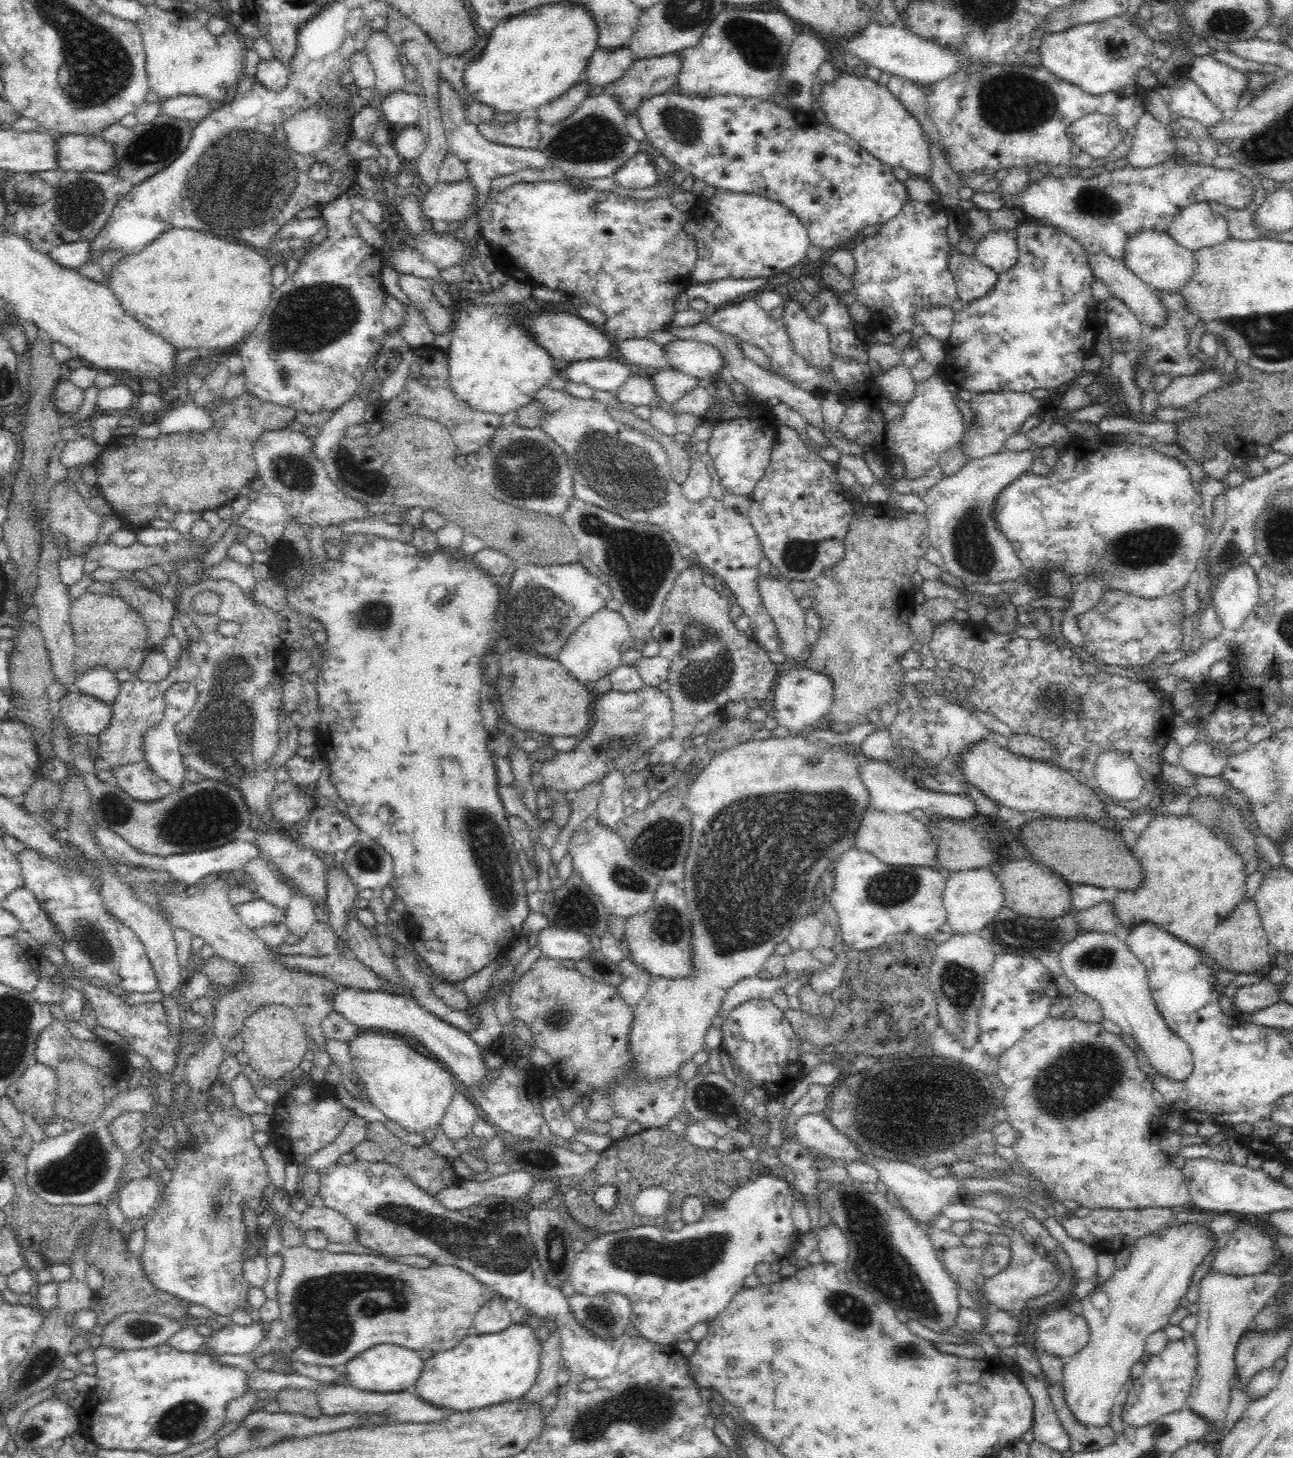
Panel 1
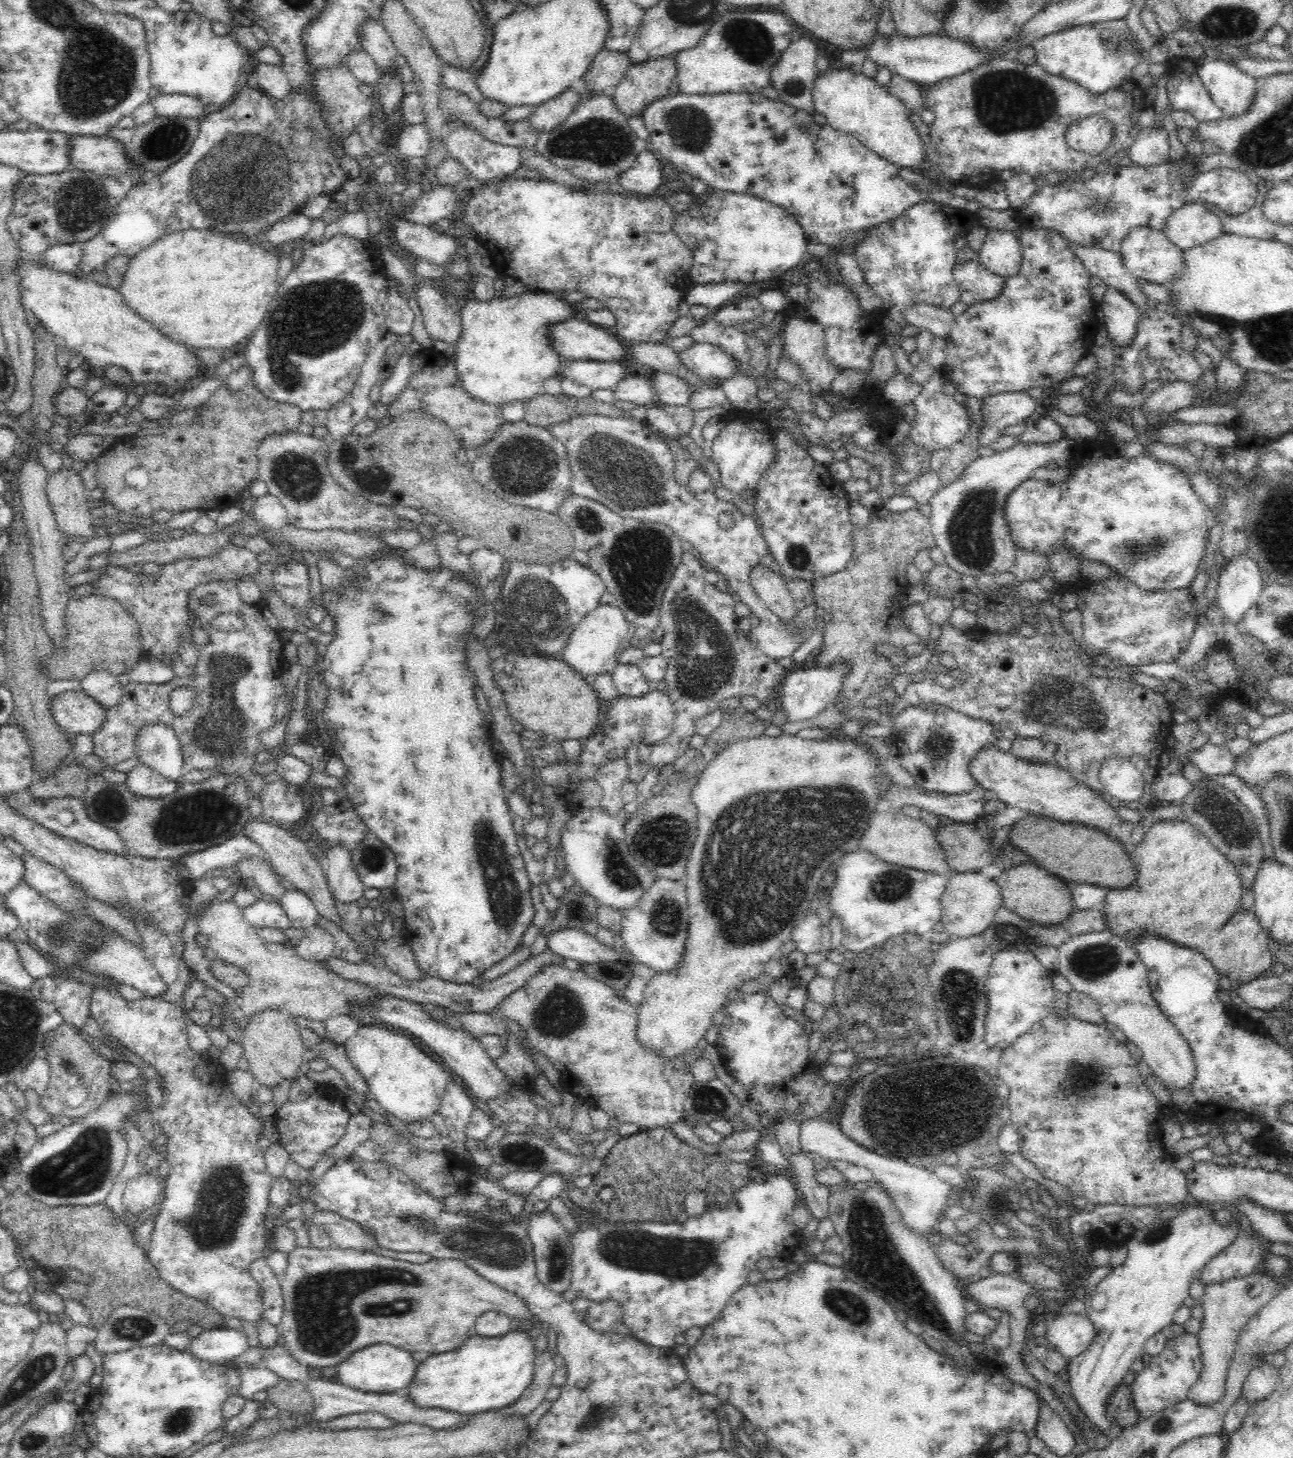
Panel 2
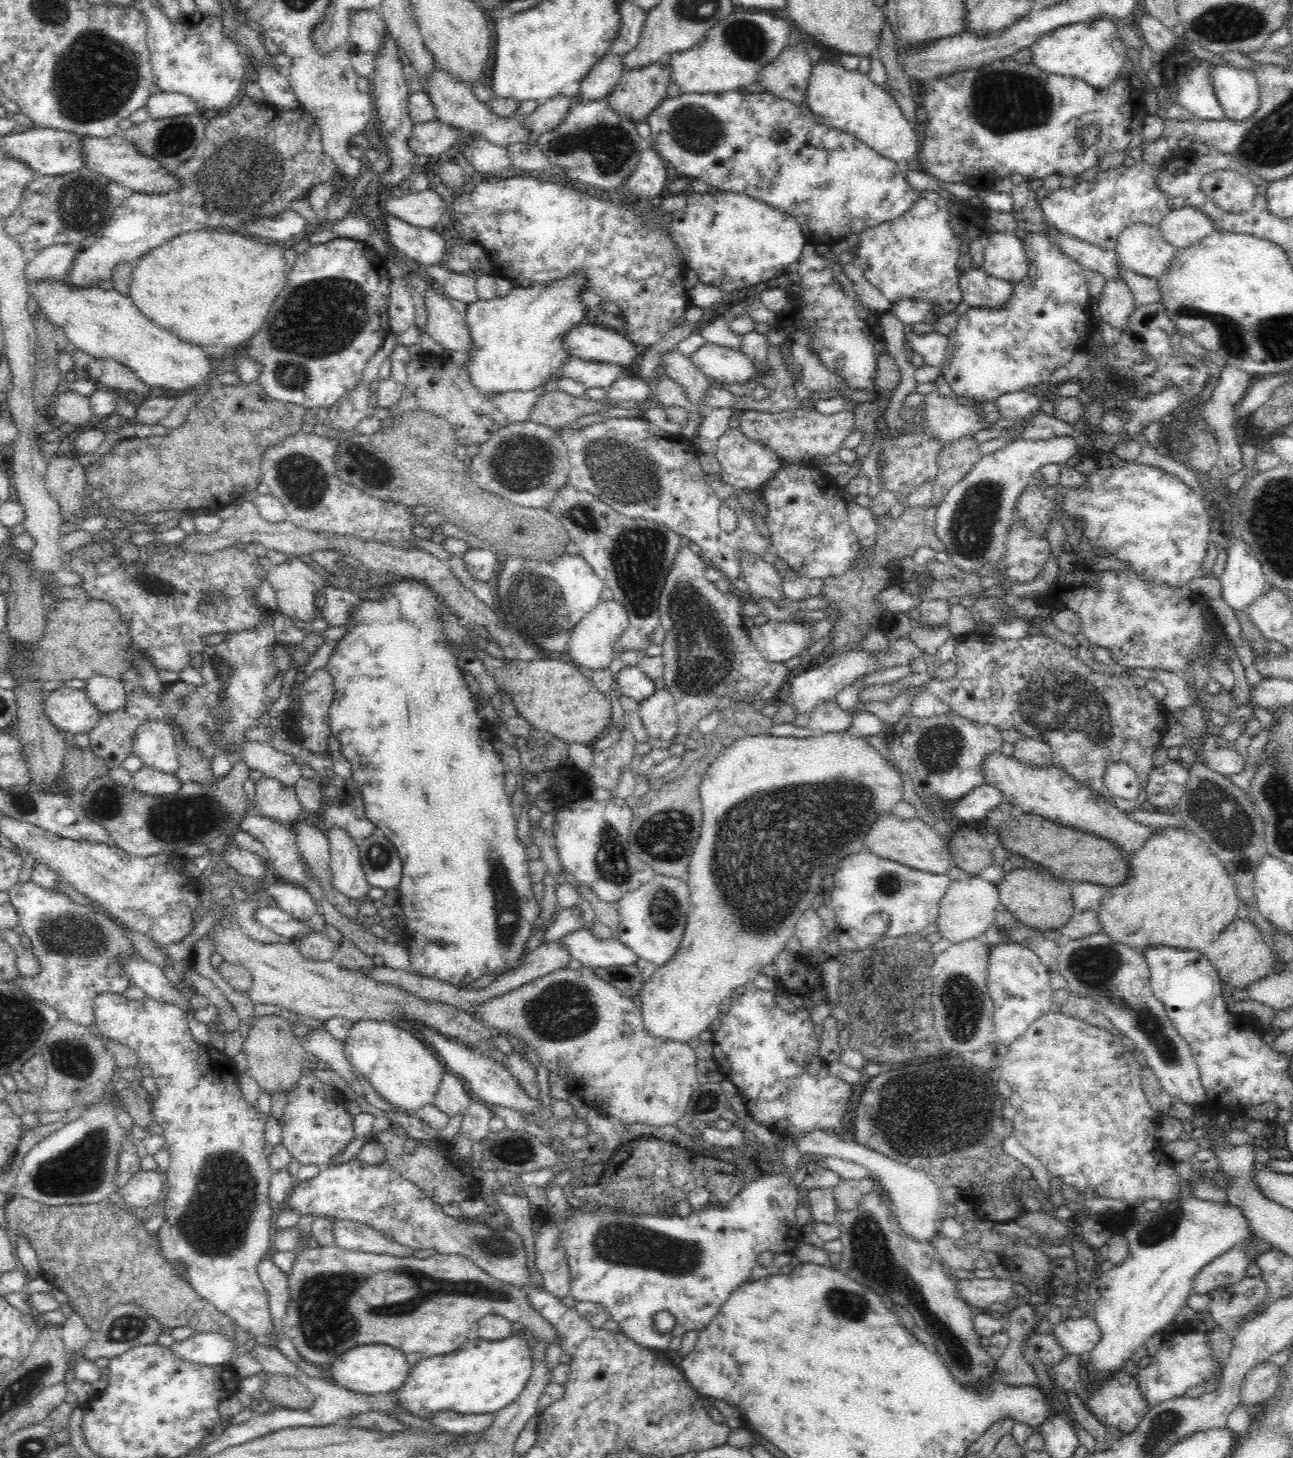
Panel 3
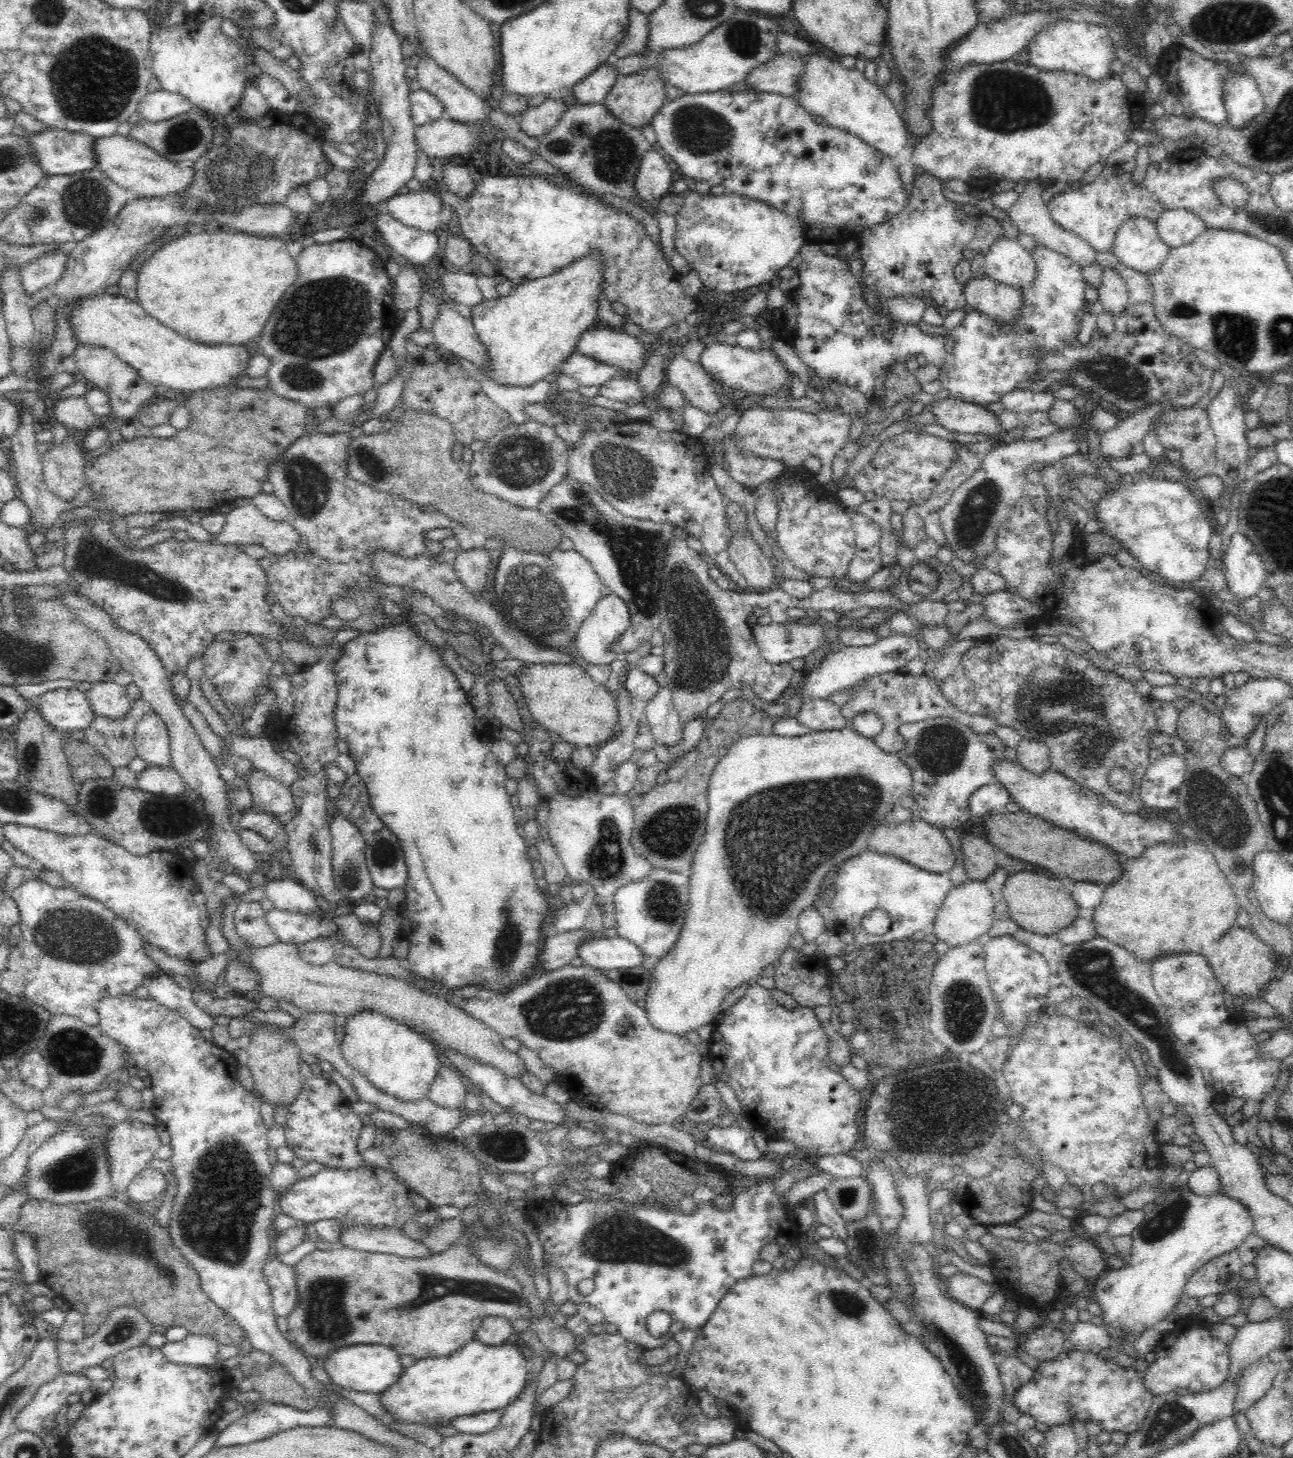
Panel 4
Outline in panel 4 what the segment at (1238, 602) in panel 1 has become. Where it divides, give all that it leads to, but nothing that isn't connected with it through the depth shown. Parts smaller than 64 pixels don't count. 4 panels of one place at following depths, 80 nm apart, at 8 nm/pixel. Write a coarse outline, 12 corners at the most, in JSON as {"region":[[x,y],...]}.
{"region":[[1238,530],[1224,567],[1228,591],[1257,596],[1266,570],[1252,541]]}

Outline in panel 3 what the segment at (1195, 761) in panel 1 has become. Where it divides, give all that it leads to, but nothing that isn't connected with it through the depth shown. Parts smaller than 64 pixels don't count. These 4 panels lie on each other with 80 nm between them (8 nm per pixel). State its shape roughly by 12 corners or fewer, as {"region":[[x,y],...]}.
{"region":[[1211,735],[1199,760],[1211,771],[1229,777],[1242,772],[1246,756],[1219,748]]}

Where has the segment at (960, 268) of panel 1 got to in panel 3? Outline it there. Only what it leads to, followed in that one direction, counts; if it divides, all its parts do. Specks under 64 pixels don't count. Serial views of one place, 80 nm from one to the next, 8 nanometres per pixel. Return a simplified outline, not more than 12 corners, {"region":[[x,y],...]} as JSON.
{"region":[[982,266],[958,272],[962,300],[996,308],[1012,294],[1010,281]]}

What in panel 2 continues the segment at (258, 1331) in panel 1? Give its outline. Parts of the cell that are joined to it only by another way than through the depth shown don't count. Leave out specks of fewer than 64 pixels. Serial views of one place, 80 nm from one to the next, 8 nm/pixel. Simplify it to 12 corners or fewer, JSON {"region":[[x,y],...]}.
{"region":[[225,1326],[203,1331],[187,1351],[224,1363],[250,1347],[244,1331]]}

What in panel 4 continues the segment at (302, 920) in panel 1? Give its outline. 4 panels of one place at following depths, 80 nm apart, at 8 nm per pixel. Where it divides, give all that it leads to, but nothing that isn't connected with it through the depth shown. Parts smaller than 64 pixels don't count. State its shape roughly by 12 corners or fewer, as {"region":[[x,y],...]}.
{"region":[[272,879],[264,896],[278,910],[319,910],[316,894],[301,882]]}

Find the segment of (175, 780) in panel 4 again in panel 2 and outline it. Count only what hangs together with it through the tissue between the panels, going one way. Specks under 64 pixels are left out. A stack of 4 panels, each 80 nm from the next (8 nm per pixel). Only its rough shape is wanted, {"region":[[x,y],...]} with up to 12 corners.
{"region":[[139,761],[126,772],[130,793],[150,798],[172,794],[179,783]]}

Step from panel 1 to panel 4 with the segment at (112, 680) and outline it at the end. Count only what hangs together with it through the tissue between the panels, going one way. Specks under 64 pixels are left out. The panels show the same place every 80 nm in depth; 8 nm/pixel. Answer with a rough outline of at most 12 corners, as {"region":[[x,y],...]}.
{"region":[[115,681],[92,682],[85,695],[99,716],[120,719],[131,699]]}

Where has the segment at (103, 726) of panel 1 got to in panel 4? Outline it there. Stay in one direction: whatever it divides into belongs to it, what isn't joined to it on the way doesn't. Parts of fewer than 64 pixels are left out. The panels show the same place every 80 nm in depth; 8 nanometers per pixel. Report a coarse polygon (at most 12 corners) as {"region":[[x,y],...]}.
{"region":[[58,688],[38,698],[42,716],[65,736],[96,714],[85,692]]}

